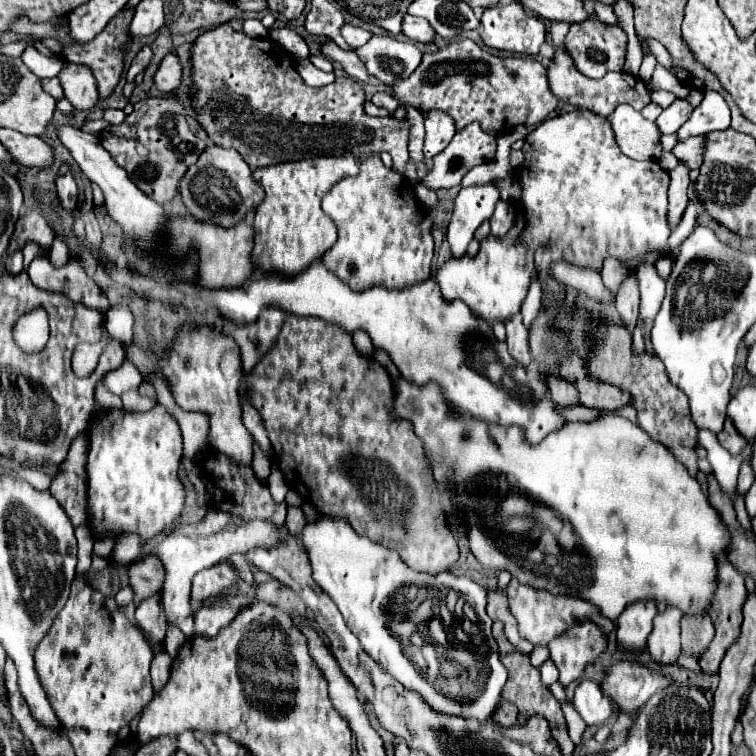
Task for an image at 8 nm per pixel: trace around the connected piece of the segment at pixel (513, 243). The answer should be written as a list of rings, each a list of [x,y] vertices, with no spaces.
[[[584,109],[556,115],[540,123],[526,137],[522,151],[526,159],[518,169],[514,169],[514,177],[522,185],[522,201],[518,205],[514,227],[502,239],[484,239],[476,257],[470,259],[464,255],[460,259],[450,259],[432,275],[440,285],[440,293],[446,301],[464,299],[466,305],[472,307],[472,311],[476,311],[488,325],[504,321],[508,315],[516,315],[534,279],[544,285],[544,307],[550,307],[554,301],[574,297],[574,291],[556,283],[548,273],[548,269],[558,261],[568,261],[578,267],[600,271],[606,257],[616,257],[622,261],[638,259],[648,251],[664,247],[670,237],[666,223],[670,175],[652,159],[632,161],[626,157],[620,147],[616,147],[612,127],[606,119],[600,119]]]

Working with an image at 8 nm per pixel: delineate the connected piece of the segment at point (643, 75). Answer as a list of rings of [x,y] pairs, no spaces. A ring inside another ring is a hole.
[[[652,53],[648,55],[648,57],[645,56],[639,70],[640,78],[645,82],[649,81],[652,77],[652,73],[654,72],[656,65],[657,61]]]

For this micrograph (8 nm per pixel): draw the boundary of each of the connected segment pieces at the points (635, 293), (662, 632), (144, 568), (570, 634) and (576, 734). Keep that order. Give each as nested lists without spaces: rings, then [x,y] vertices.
[[[632,273],[624,279],[624,283],[620,285],[620,289],[616,293],[616,309],[622,315],[628,331],[634,331],[634,327],[636,327],[638,305],[640,305],[638,279],[636,279],[636,273]]]
[[[668,607],[654,619],[654,629],[648,637],[648,651],[656,663],[670,665],[680,655],[680,619],[682,611]]]
[[[152,557],[134,561],[128,565],[128,581],[134,589],[134,603],[140,603],[142,599],[160,591],[160,583],[164,581],[164,567],[160,567],[160,561]]]
[[[584,621],[550,642],[550,658],[559,670],[563,686],[582,677],[586,667],[606,649],[608,639],[592,621]]]
[[[566,703],[566,705],[562,707],[562,711],[564,711],[566,721],[568,721],[568,733],[570,733],[570,739],[572,739],[574,743],[580,743],[582,733],[584,733],[584,729],[586,729],[586,723],[580,719],[580,715],[578,715],[576,709],[572,707],[572,703]]]

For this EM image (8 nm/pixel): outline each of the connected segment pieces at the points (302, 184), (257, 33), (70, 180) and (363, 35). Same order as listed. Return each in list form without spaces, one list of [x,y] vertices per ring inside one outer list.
[[[354,153],[288,161],[254,171],[254,179],[266,191],[264,201],[256,207],[254,221],[256,237],[252,259],[258,269],[296,275],[304,271],[304,267],[308,267],[312,261],[320,259],[336,243],[337,228],[332,219],[328,219],[320,209],[320,201],[336,181],[348,175],[358,175],[358,157]]]
[[[248,19],[248,21],[244,21],[244,33],[248,33],[250,37],[266,37],[268,29],[260,21]]]
[[[70,173],[58,175],[54,179],[54,185],[56,185],[56,195],[58,195],[60,207],[66,211],[74,211],[78,207],[78,187],[76,187],[74,177]]]
[[[344,25],[344,27],[342,27],[342,37],[344,37],[352,47],[362,47],[364,43],[368,43],[368,39],[372,37],[372,33],[366,31],[366,29],[362,29],[362,27]]]

